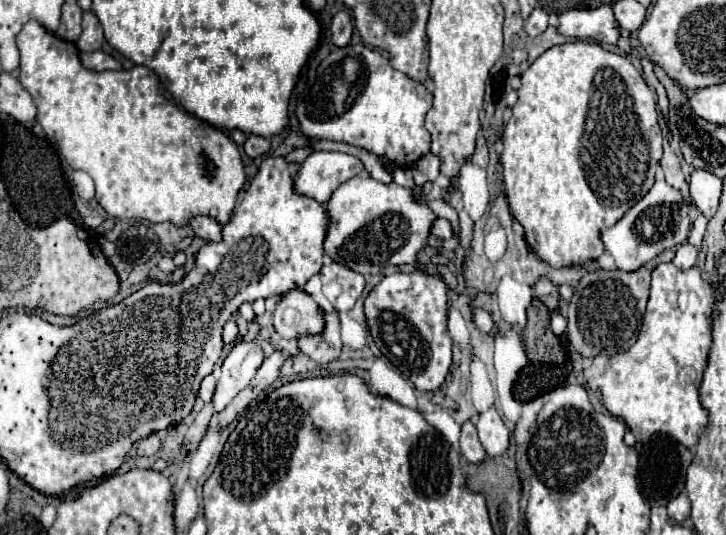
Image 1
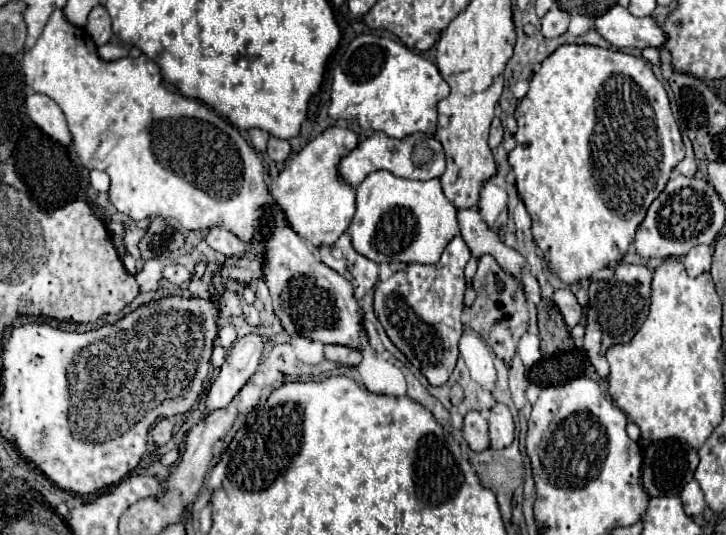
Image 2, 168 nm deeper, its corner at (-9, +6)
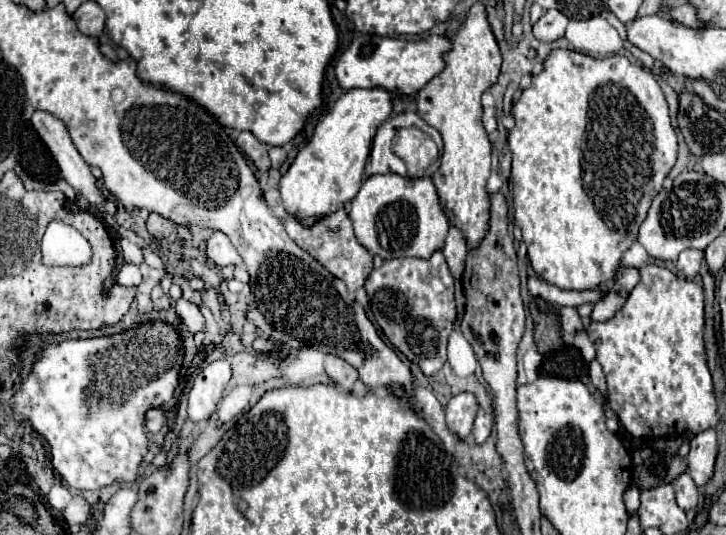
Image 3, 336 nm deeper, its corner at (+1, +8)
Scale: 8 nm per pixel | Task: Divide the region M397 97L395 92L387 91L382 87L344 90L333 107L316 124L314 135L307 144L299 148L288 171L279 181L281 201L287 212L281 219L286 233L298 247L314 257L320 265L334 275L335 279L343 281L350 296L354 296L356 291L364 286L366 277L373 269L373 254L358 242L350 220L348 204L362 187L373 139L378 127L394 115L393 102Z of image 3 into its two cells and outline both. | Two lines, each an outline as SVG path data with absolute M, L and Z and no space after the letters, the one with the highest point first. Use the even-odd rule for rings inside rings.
M382 87L355 88L343 91L333 107L316 124L314 135L307 144L299 148L288 171L279 181L279 193L287 214L297 216L301 223L311 224L322 218L323 215L329 215L342 205L349 204L349 201L360 191L365 180L366 162L369 159L377 129L390 116L394 115L393 102L397 97L395 92L387 91Z
M342 205L336 211L323 215L322 218L311 224L301 223L297 216L289 214L286 214L281 220L286 233L294 240L294 243L314 257L320 265L334 275L335 279L343 281L350 296L354 296L356 291L364 286L366 277L373 269L373 254L358 242L352 220L350 220L348 205Z

